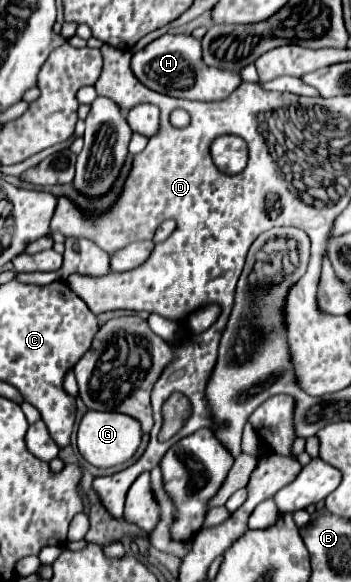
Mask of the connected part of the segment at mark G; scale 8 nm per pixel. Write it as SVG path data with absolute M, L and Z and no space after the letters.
M87 411L77 429L77 449L95 467L115 467L133 457L141 443L139 421L115 411Z

